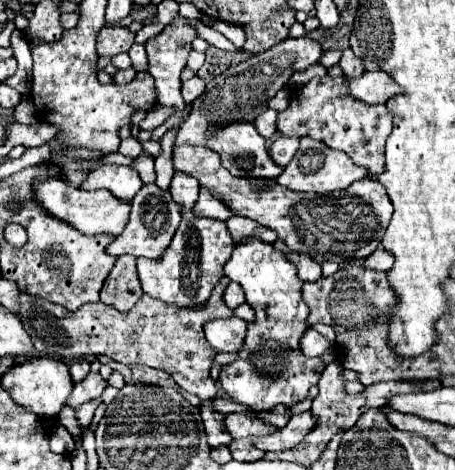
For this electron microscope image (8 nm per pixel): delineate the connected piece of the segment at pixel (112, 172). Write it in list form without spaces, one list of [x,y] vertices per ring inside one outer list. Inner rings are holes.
[[[103,165],[87,173],[81,187],[85,189],[109,189],[115,197],[123,201],[131,201],[135,193],[141,189],[139,173],[133,167],[119,167],[119,165]]]

